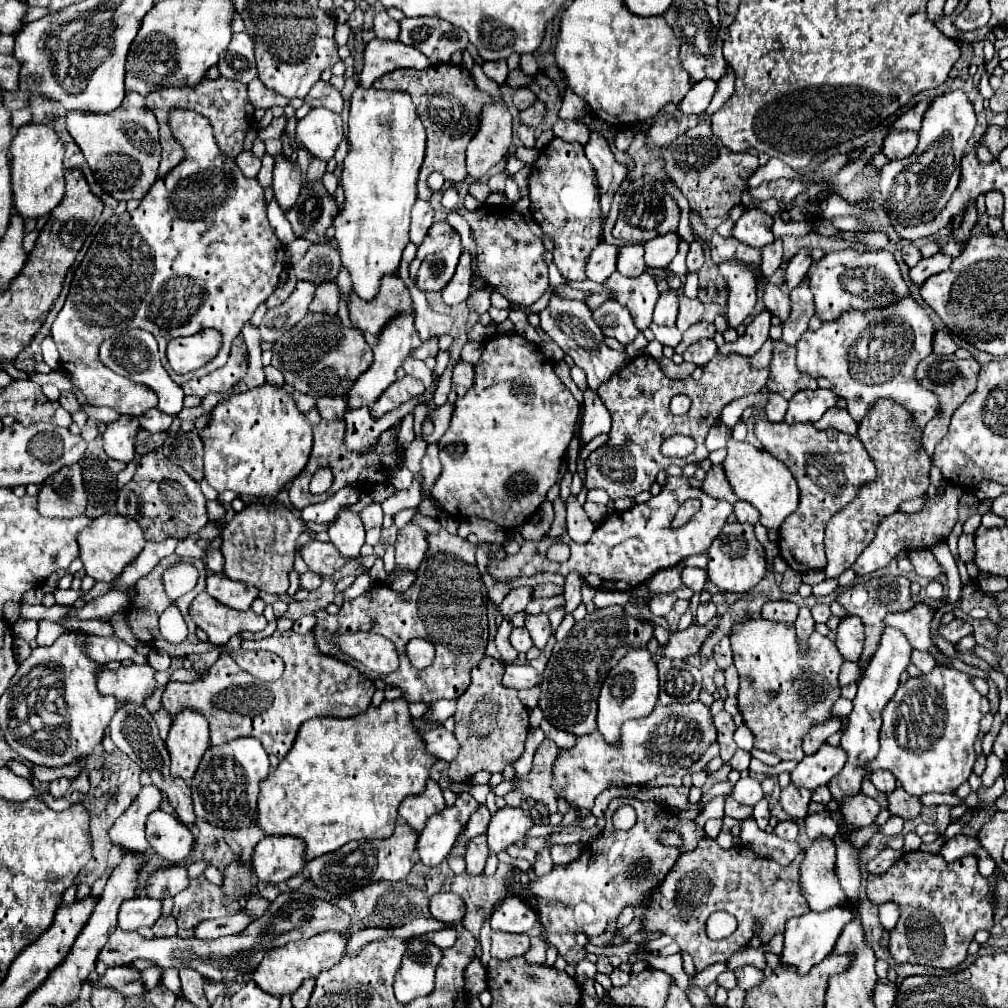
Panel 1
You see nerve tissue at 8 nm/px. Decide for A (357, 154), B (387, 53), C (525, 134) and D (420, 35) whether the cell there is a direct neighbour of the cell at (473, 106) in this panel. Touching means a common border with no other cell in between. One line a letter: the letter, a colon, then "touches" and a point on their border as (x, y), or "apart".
A: touches (421, 121)
B: touches (401, 68)
C: apart
D: touches (440, 63)

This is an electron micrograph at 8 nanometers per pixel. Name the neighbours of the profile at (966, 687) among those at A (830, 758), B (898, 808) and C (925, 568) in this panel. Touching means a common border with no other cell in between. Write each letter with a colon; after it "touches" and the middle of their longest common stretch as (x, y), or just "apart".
A: apart
B: touches (909, 793)
C: apart

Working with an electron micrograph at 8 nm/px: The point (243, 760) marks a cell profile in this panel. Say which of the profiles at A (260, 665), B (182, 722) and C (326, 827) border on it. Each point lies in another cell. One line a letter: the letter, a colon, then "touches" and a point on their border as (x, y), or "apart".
A: apart
B: touches (200, 764)
C: touches (259, 794)

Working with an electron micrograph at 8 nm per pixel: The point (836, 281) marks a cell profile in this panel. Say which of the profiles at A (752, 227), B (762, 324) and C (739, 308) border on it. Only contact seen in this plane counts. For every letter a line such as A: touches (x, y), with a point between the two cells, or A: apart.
A: apart
B: apart
C: apart

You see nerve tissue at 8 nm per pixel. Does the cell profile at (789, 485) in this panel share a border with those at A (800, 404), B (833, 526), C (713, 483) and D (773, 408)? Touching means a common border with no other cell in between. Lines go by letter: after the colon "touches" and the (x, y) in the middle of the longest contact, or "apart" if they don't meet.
A: apart
B: apart
C: touches (728, 482)
D: apart

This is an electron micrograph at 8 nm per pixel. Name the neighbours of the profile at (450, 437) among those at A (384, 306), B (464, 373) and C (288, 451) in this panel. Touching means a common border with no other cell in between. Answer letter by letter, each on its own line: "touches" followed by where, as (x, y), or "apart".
A: apart
B: touches (469, 388)
C: apart

